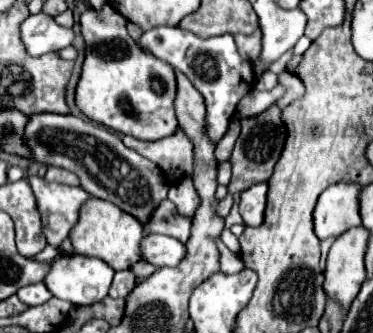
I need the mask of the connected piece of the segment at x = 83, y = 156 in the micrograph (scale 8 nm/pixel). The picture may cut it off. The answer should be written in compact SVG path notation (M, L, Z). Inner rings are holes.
M38 113L30 117L26 125L26 141L34 153L34 159L44 165L56 165L78 175L80 187L86 189L92 197L110 201L122 211L136 217L142 225L148 225L156 205L166 199L170 183L164 177L162 169L128 149L120 135L108 131L108 127L86 121L74 115L56 115L56 113Z

